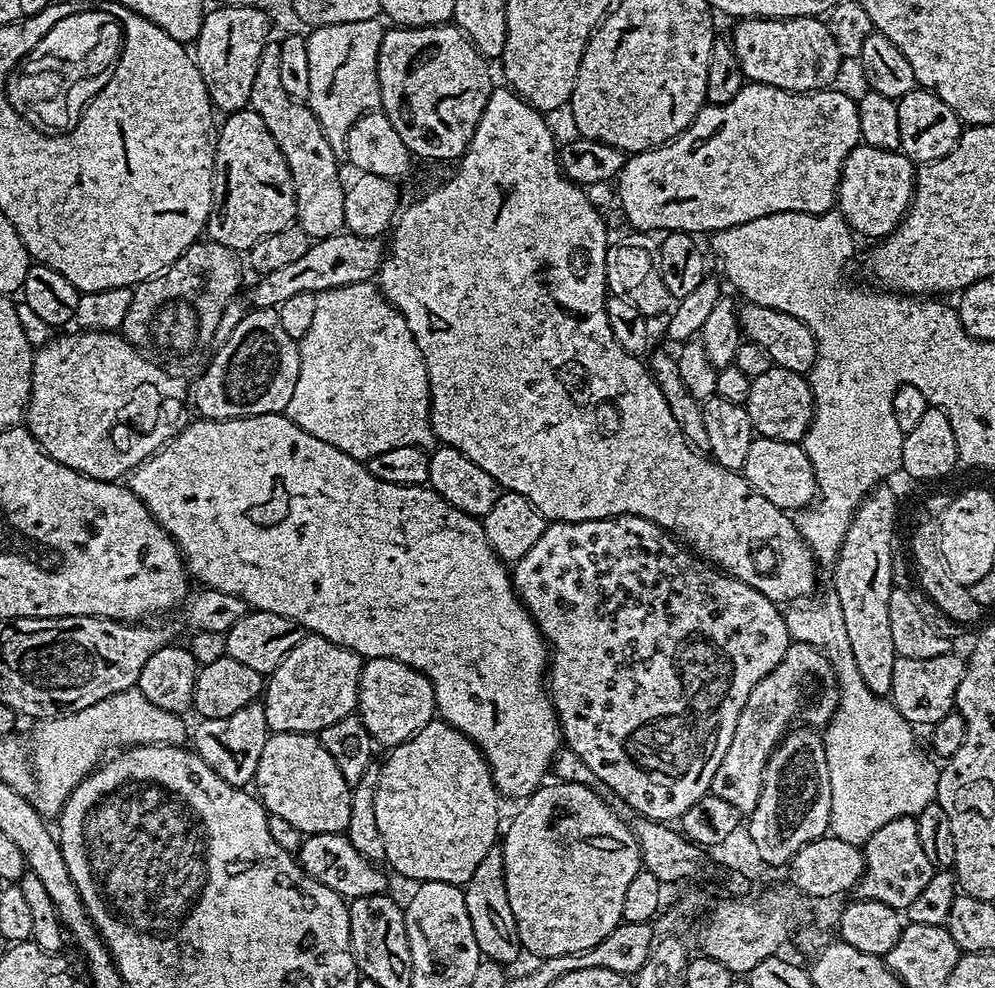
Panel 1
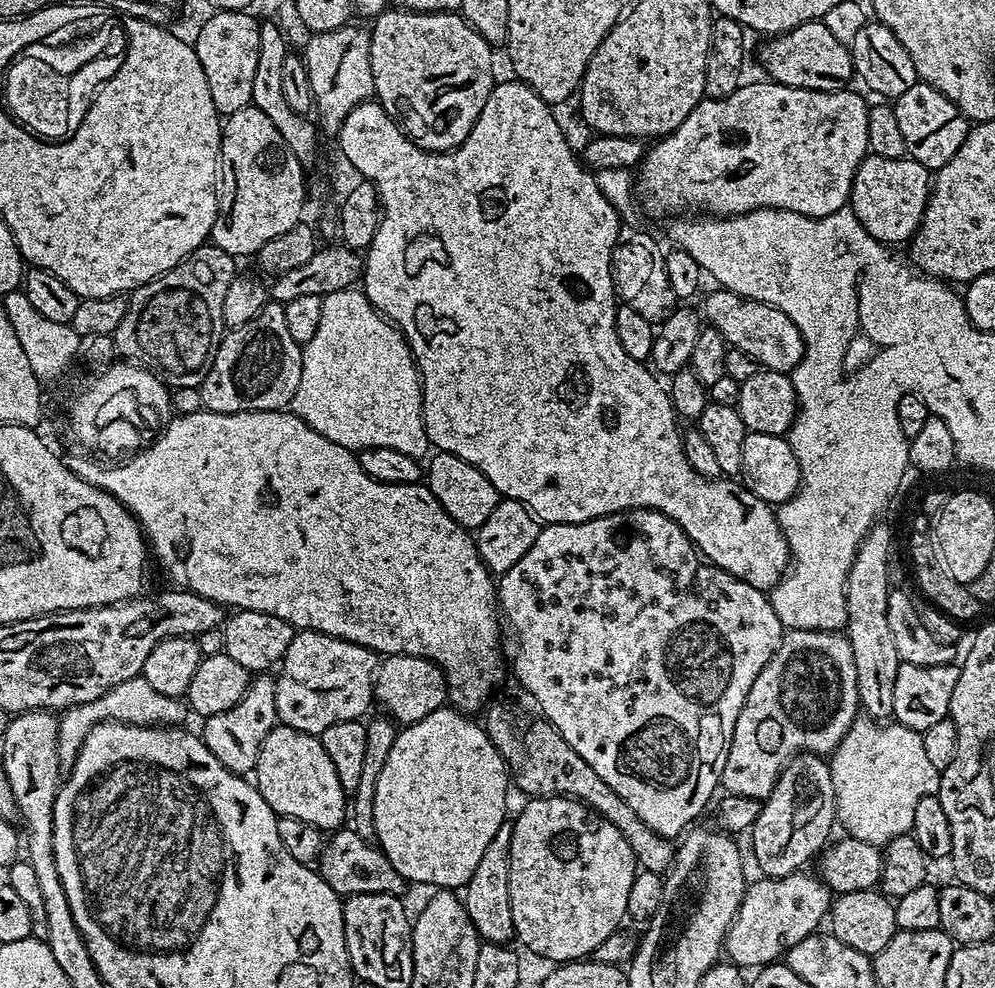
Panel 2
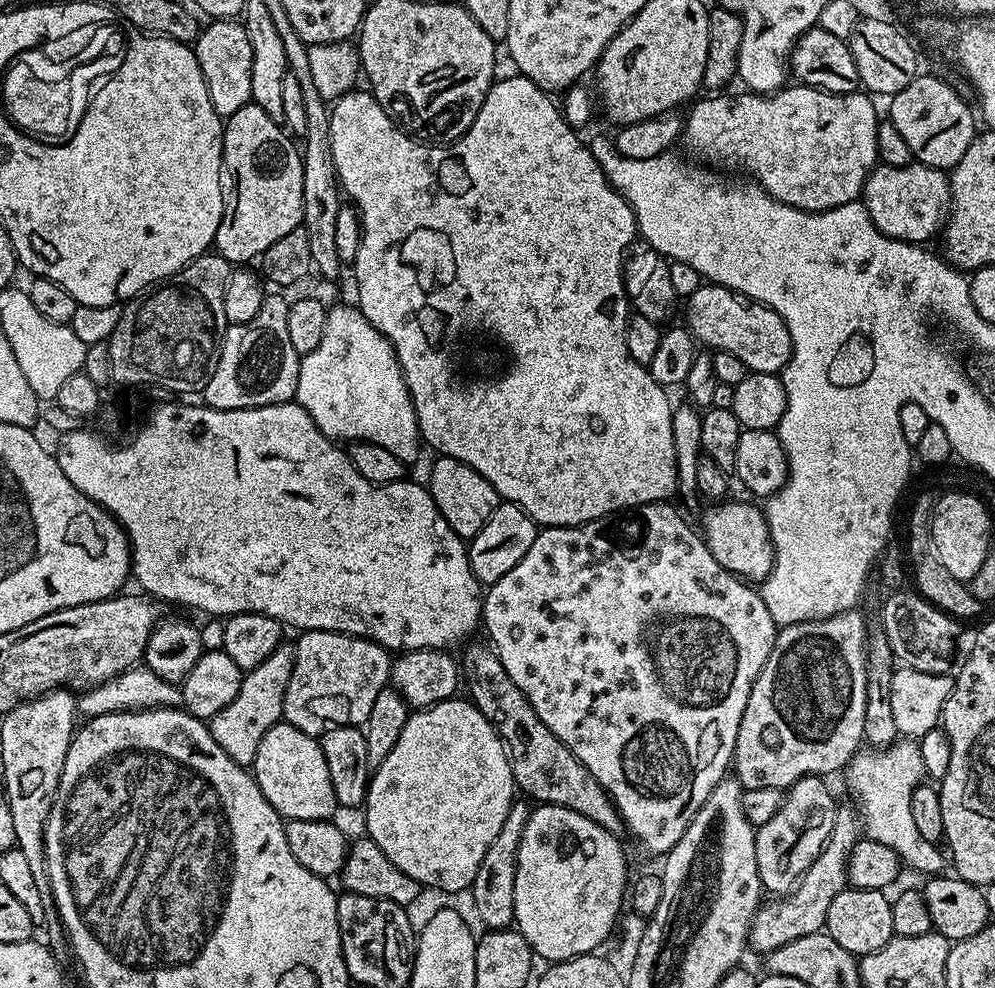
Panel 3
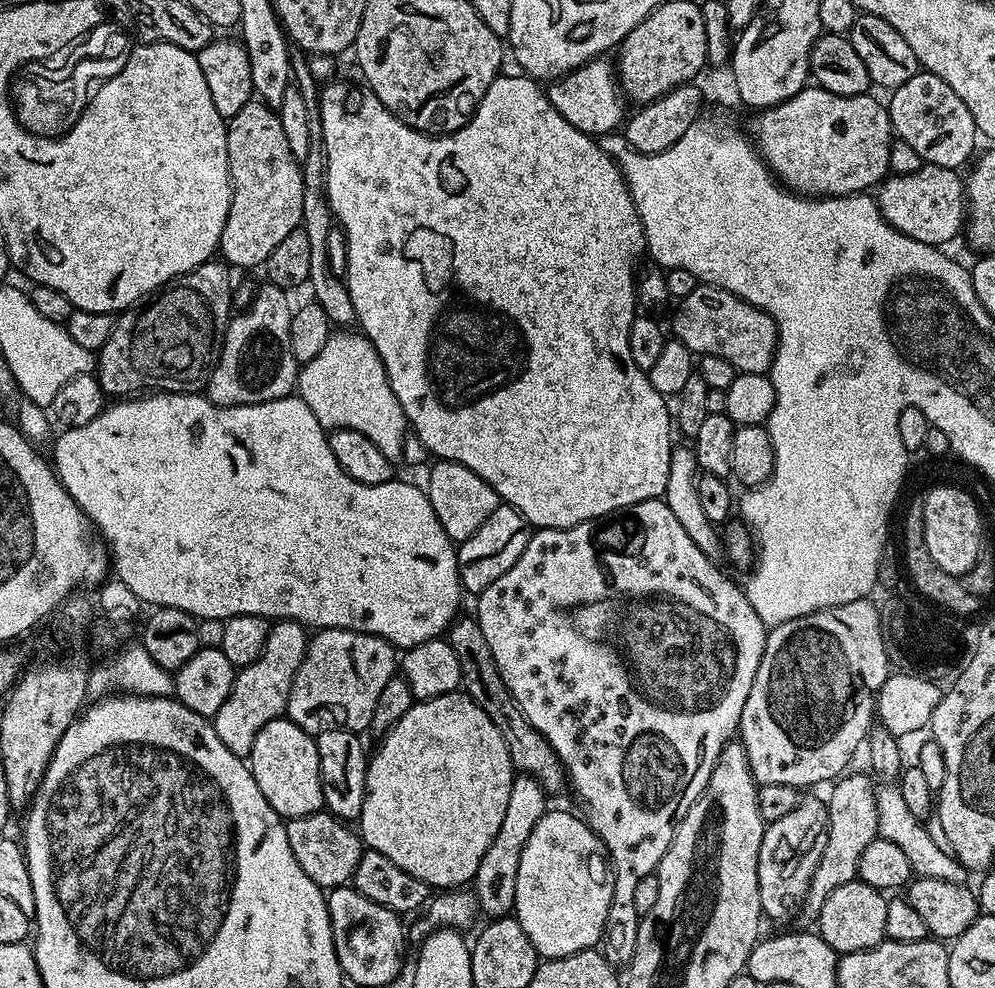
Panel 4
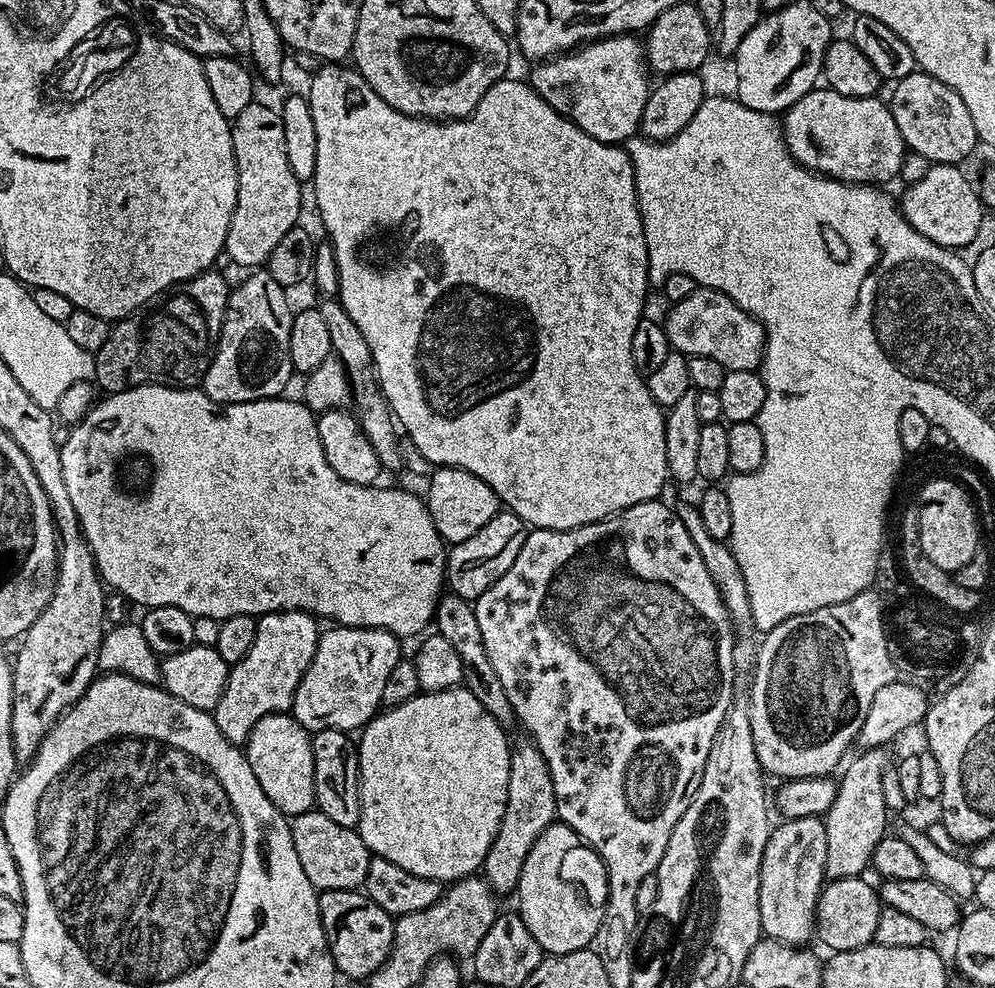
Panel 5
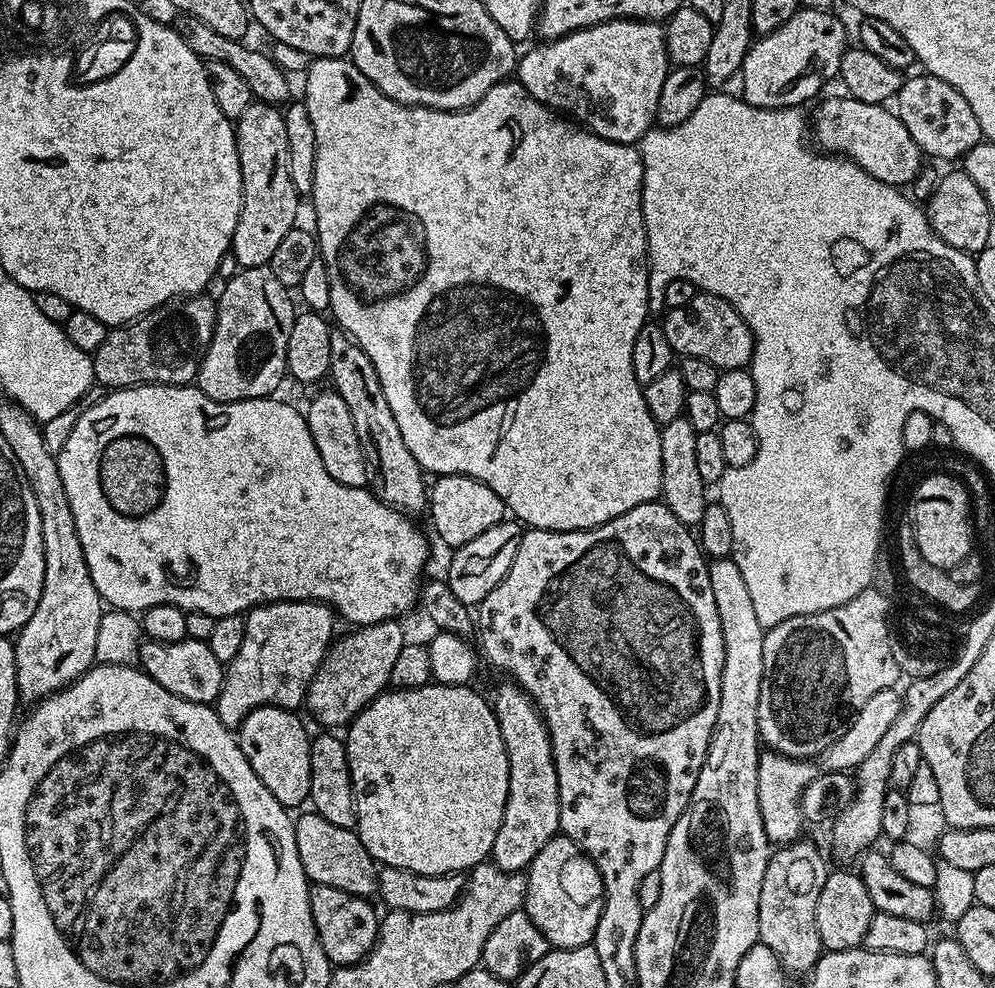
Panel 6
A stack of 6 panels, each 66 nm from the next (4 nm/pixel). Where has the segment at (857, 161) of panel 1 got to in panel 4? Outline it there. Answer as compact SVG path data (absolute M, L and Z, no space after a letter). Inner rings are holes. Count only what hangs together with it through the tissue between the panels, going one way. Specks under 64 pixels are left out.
M924 164L914 174L892 174L879 185L874 199L880 212L884 216L884 223L889 228L898 230L910 238L914 238L919 244L934 244L948 246L956 235L961 235L966 224L966 184L955 168L943 168L933 164Z

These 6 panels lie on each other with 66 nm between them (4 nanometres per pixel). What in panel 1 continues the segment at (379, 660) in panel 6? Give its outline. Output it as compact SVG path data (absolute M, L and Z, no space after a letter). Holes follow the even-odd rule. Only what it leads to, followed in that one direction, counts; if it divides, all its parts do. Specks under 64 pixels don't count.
M305 634L302 642L270 673L262 693L269 733L318 734L338 718L353 715L358 708L358 682L364 660L354 650L321 636Z

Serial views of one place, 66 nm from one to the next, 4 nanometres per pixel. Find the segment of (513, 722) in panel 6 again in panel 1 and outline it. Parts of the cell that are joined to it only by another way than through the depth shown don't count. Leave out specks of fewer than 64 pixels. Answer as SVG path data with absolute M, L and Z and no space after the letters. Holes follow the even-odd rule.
M497 846L478 862L474 874L463 885L466 898L466 914L470 914L470 926L474 926L474 939L478 942L481 957L505 966L511 966L522 956L518 938L518 922L514 922L514 910L510 910L510 898L506 894L506 870L504 869L504 849Z

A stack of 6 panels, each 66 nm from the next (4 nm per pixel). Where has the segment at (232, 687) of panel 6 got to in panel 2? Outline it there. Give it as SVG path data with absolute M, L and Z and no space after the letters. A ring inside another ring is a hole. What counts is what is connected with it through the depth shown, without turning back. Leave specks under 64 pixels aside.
M268 674L257 675L249 683L246 694L242 702L238 702L238 706L230 706L230 710L222 710L222 714L214 714L203 721L202 739L206 742L210 754L214 754L214 758L218 758L218 762L222 762L226 770L248 774L255 769L262 742L266 734L270 734L270 730L278 723L275 693L275 679Z

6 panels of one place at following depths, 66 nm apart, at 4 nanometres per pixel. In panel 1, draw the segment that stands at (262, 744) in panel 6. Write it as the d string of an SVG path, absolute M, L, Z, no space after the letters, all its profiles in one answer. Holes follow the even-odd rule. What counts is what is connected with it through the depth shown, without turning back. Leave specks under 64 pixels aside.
M274 732L269 735L258 770L254 792L271 815L286 818L301 834L347 833L352 789L342 778L334 758L326 754L315 735L307 732Z

